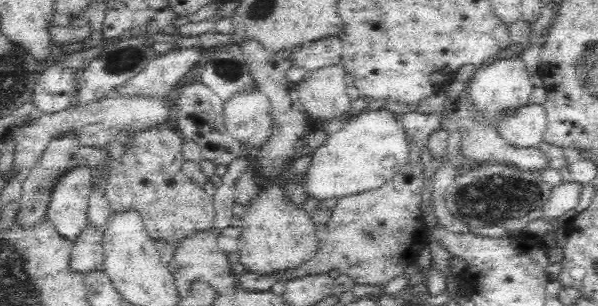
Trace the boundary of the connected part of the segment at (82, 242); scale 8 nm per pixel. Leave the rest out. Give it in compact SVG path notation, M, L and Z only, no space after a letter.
M87 227L72 247L69 269L73 273L86 276L88 273L104 271L105 254L103 251L104 234L91 231Z

